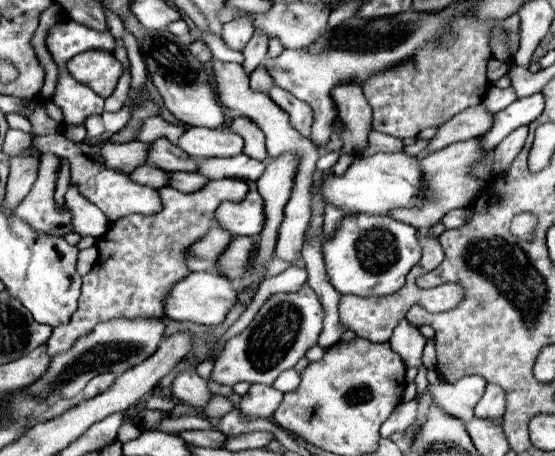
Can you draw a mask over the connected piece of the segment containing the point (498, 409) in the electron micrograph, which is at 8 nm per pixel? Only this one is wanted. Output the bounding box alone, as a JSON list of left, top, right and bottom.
[475,384,505,418]

